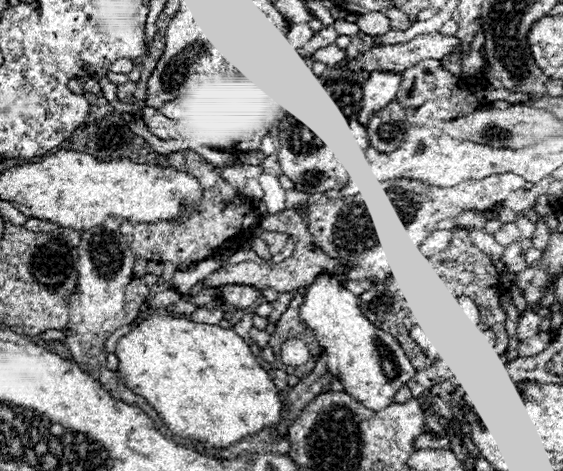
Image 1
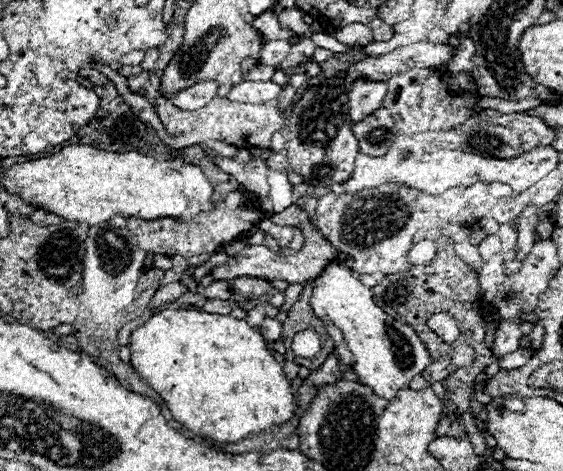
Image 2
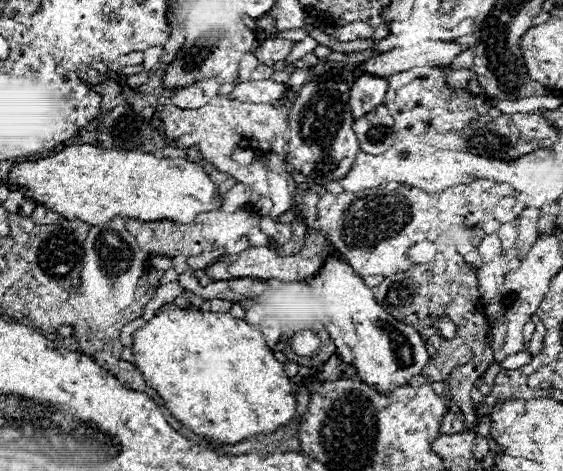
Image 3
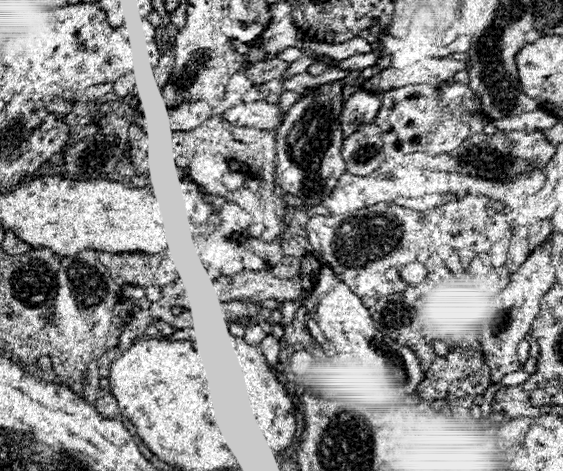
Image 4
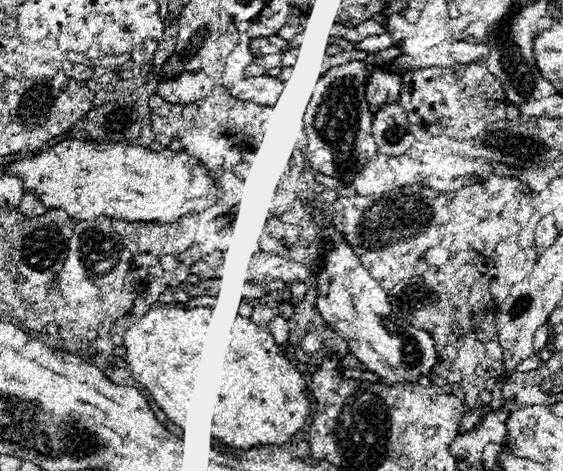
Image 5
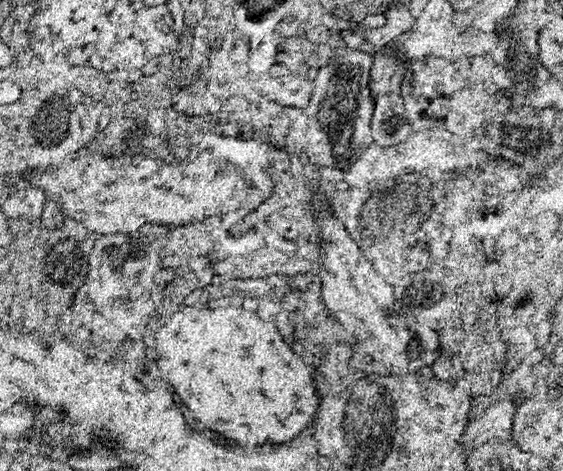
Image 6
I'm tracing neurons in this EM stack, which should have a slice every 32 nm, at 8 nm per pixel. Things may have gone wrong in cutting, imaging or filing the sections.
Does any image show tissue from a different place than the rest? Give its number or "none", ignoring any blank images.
none

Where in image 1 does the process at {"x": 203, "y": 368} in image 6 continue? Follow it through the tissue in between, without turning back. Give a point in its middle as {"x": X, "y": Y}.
{"x": 204, "y": 380}

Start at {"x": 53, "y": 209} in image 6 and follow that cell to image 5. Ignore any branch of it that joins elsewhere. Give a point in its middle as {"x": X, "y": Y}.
{"x": 30, "y": 206}

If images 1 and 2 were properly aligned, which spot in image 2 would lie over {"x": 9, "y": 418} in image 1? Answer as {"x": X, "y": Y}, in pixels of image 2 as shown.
{"x": 22, "y": 409}

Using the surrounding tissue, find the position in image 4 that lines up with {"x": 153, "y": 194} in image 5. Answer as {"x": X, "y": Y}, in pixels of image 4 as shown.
{"x": 136, "y": 227}

